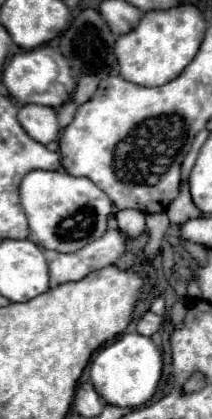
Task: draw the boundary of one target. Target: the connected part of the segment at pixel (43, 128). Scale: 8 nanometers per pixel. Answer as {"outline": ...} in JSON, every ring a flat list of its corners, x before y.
{"outline":[[21,107,17,119,27,135,43,145,59,137,57,113,51,107]]}

